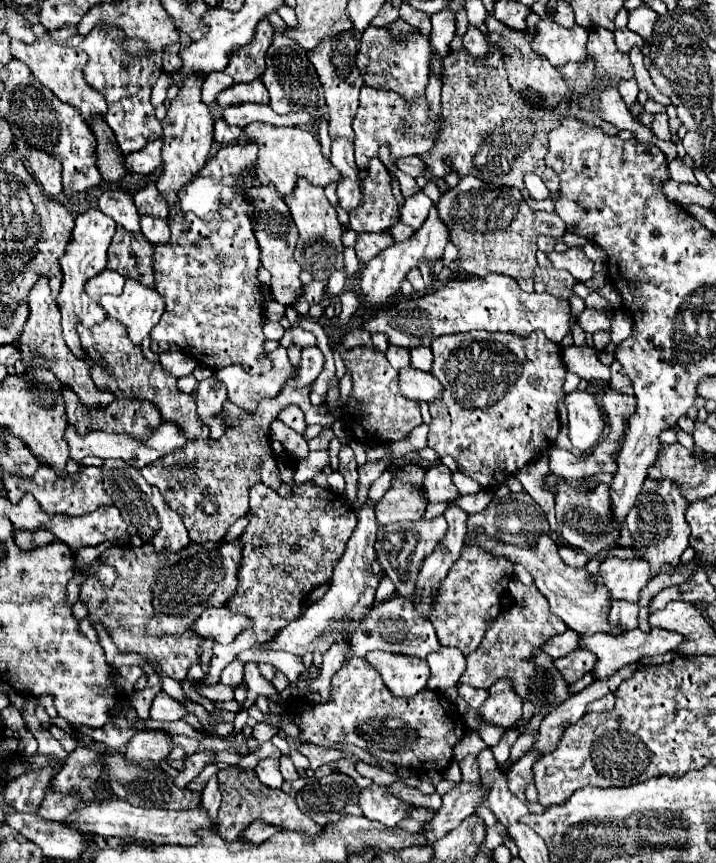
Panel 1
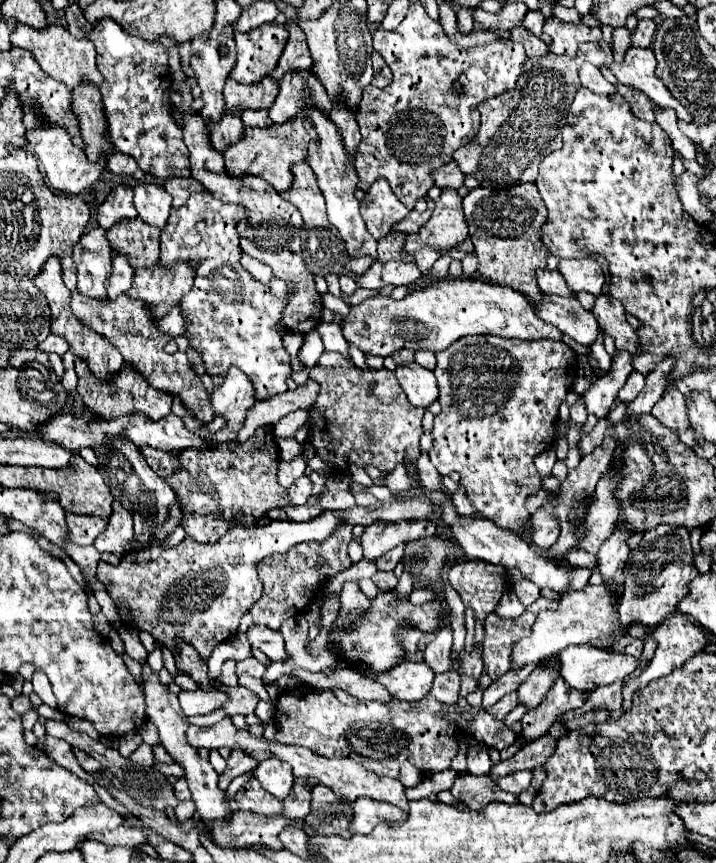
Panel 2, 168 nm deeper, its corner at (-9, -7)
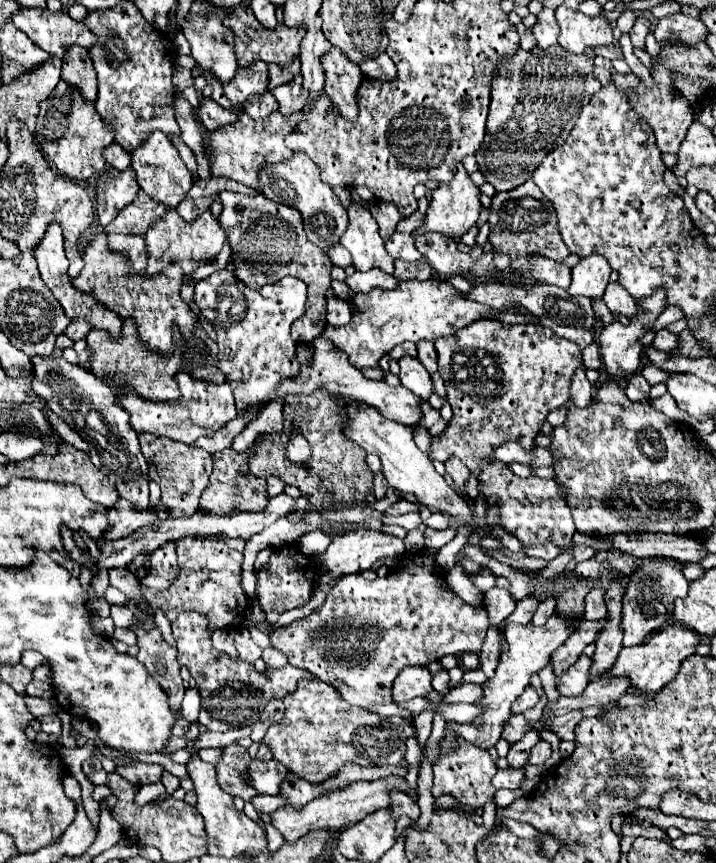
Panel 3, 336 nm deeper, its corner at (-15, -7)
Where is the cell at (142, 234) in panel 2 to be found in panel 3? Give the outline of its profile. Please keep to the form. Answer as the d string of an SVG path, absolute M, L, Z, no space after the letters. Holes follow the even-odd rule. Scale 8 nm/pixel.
M139 190L137 198L119 212L119 216L105 226L105 232L109 234L133 234L133 236L145 236L147 230L163 218L167 208L163 204L151 200L145 192Z

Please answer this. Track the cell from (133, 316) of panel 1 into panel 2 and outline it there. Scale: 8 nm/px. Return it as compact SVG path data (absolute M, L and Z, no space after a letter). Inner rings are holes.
M175 264L173 268L137 268L129 296L145 300L155 318L161 320L183 294L193 288L195 268L193 264Z

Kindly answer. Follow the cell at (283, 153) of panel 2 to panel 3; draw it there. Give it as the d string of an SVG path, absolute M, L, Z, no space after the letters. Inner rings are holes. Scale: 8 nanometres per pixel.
M273 112L265 120L251 120L247 114L241 114L239 124L231 124L231 128L219 128L219 132L211 134L211 152L207 152L211 176L233 178L259 190L259 172L267 164L279 164L285 158L293 156L293 152L285 146L285 136L291 132L293 126L289 124L287 116L279 112Z

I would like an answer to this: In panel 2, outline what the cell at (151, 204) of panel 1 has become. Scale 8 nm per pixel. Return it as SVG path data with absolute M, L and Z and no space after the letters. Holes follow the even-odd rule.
M173 178L165 182L165 188L173 196L173 208L179 208L197 190L197 182L195 178Z

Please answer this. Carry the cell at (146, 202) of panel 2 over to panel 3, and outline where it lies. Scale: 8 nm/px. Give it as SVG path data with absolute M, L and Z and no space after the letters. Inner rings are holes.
M153 132L151 140L147 140L147 144L143 144L143 148L137 148L131 156L133 156L131 168L137 174L137 182L139 182L141 190L147 196L151 196L153 200L165 204L167 208L175 208L175 204L179 204L187 196L189 188L193 186L191 172L183 164L177 148L169 142L167 136L163 136L163 132Z

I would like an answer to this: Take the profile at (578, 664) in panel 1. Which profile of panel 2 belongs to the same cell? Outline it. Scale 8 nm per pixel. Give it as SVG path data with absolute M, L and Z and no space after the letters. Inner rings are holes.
M557 678L551 690L547 692L545 700L523 716L521 720L523 728L519 738L525 742L533 742L541 738L547 732L547 728L551 728L559 720L561 714L583 706L583 694L585 690L575 690L567 686L561 678Z

